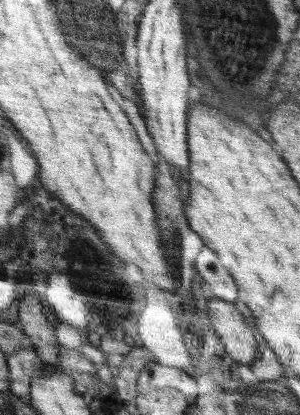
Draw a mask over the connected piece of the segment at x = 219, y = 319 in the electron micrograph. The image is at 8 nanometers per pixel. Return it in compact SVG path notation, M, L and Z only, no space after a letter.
M210 294L207 300L208 316L216 334L227 352L237 363L250 365L258 356L254 330L246 325L244 315L231 302L220 300Z

